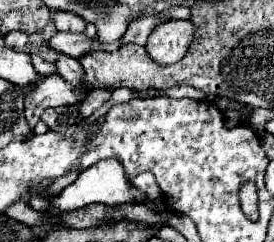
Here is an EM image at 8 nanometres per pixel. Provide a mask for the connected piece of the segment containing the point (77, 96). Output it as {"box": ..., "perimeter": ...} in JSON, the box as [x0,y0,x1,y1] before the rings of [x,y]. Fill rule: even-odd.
{"box":[25,74,87,130],"perimeter":[[[59,74],[43,78],[37,88],[29,94],[25,94],[25,118],[29,122],[29,128],[33,130],[35,124],[41,118],[41,112],[49,106],[77,106],[83,96],[87,94],[85,86],[71,88]]]}

